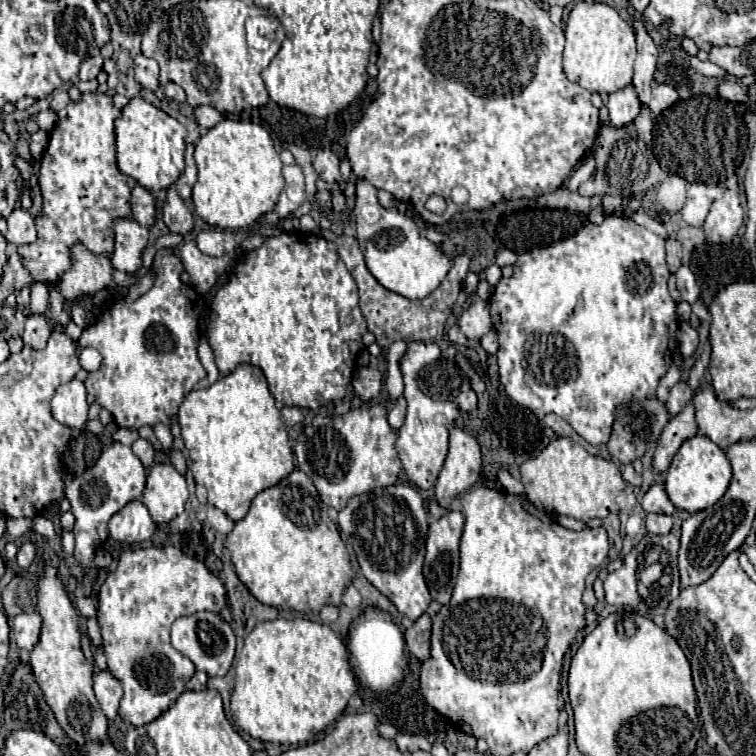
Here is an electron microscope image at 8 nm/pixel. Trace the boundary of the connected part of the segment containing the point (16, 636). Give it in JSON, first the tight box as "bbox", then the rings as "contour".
{"bbox":[10,612,42,650],"contour":[[[32,612],[32,614],[18,614],[12,620],[10,636],[18,644],[18,648],[22,648],[22,650],[32,650],[34,648],[34,642],[38,642],[40,624],[42,624],[42,618],[38,618],[36,612]]]}

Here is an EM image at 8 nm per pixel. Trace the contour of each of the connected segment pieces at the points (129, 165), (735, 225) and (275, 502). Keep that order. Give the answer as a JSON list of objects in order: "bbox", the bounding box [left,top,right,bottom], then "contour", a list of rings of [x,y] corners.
[{"bbox":[116,98,186,192],"contour":[[[132,98],[128,106],[124,106],[122,116],[116,120],[118,168],[150,192],[166,190],[184,172],[185,137],[186,128],[176,118],[168,116],[142,98]]]},{"bbox":[702,190,744,244],"contour":[[[726,190],[726,194],[720,200],[714,200],[702,228],[708,240],[716,244],[728,244],[738,234],[742,224],[744,224],[744,208],[740,196],[738,192]]]},{"bbox":[226,470,354,614],"contour":[[[294,470],[280,484],[262,490],[252,500],[248,514],[238,520],[234,530],[228,534],[226,548],[230,550],[236,574],[248,588],[248,592],[262,604],[274,606],[278,610],[318,614],[326,604],[340,606],[346,586],[350,586],[354,580],[350,554],[338,534],[336,524],[328,514],[328,506],[320,500],[310,478],[300,470]]]}]

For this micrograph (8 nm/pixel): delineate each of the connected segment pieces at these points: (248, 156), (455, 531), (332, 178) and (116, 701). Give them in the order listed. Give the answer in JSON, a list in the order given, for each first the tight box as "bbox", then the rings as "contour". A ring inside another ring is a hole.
[{"bbox":[192,120,284,232],"contour":[[[222,120],[196,142],[194,160],[198,166],[198,182],[192,192],[194,210],[210,226],[244,232],[276,208],[284,188],[282,162],[270,134],[260,124]]]},{"bbox":[424,510,464,604],"contour":[[[450,510],[442,518],[430,524],[430,532],[426,538],[426,562],[424,562],[424,578],[432,598],[440,604],[448,604],[452,596],[452,588],[458,576],[458,562],[460,562],[460,538],[464,530],[464,514],[460,510]]]},{"bbox":[312,148,340,184],"contour":[[[324,148],[324,150],[320,150],[320,152],[316,154],[312,166],[314,166],[314,170],[318,172],[318,176],[320,176],[322,180],[330,182],[330,184],[336,182],[338,176],[340,176],[338,158],[336,158],[336,156],[332,154],[332,150],[328,150],[328,148]]]},{"bbox":[94,672,122,720],"contour":[[[98,672],[94,676],[94,694],[96,700],[102,708],[102,712],[106,714],[108,720],[118,716],[118,708],[120,708],[120,700],[122,700],[122,682],[118,682],[110,672]]]}]

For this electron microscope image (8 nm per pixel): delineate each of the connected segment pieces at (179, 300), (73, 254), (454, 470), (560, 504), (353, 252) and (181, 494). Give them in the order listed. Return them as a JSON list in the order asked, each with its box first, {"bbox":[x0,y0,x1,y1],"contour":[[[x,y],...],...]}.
[{"bbox":[78,248,206,430],"contour":[[[160,248],[154,256],[154,264],[150,270],[154,278],[154,286],[136,300],[116,298],[110,306],[102,306],[100,316],[94,324],[86,326],[78,346],[80,348],[96,348],[102,354],[102,366],[96,372],[88,372],[86,390],[94,394],[96,402],[106,408],[118,426],[128,430],[140,430],[142,426],[154,426],[158,422],[170,424],[168,414],[176,414],[184,396],[194,390],[194,386],[206,378],[206,370],[202,368],[196,346],[198,346],[198,320],[194,314],[194,303],[188,296],[188,286],[180,280],[184,272],[184,264],[178,254],[170,252],[170,248]]]},{"bbox":[58,242,112,298],"contour":[[[76,242],[70,248],[70,270],[58,280],[58,288],[64,298],[82,296],[86,292],[98,292],[112,280],[112,264],[106,256],[96,256],[84,244]]]},{"bbox":[434,426,482,506],"contour":[[[456,426],[450,428],[450,450],[434,486],[440,506],[450,506],[456,496],[466,492],[478,480],[480,468],[482,454],[476,436]]]},{"bbox":[520,438,628,522],"contour":[[[556,438],[554,442],[550,442],[544,452],[520,466],[520,474],[526,486],[526,498],[536,508],[544,512],[566,514],[582,522],[616,514],[620,510],[616,498],[628,486],[618,464],[600,456],[590,456],[580,444],[574,444],[570,438]]]},{"bbox":[336,236,470,348],"contour":[[[338,236],[336,238],[336,248],[340,258],[344,260],[348,272],[352,274],[352,278],[358,284],[358,292],[360,292],[360,310],[362,316],[366,318],[368,330],[376,336],[378,346],[388,348],[392,342],[396,340],[424,340],[424,342],[440,342],[444,336],[444,328],[446,328],[446,320],[452,314],[452,306],[458,300],[462,282],[469,272],[470,259],[466,256],[456,256],[454,258],[454,266],[448,272],[446,280],[426,298],[422,300],[408,300],[400,294],[394,294],[390,290],[386,290],[384,286],[380,286],[376,282],[376,278],[368,272],[366,264],[364,264],[364,256],[358,248],[356,238],[352,236]]]},{"bbox":[142,462,186,524],"contour":[[[170,462],[154,464],[150,468],[146,490],[142,496],[142,502],[146,504],[154,522],[164,524],[176,518],[180,512],[184,512],[186,500],[186,478]]]}]

